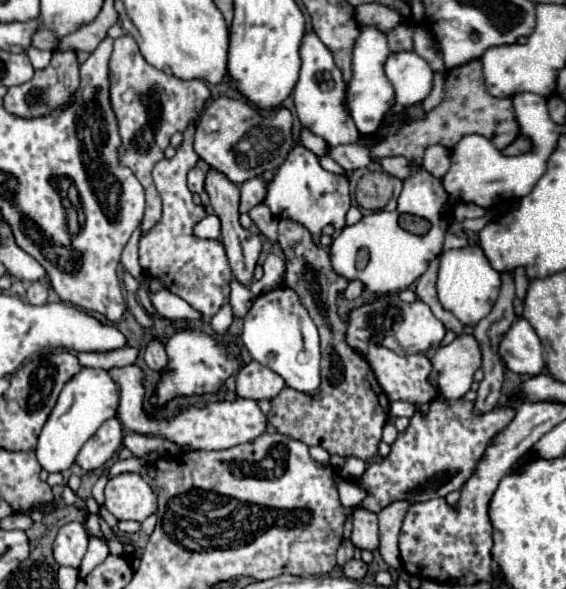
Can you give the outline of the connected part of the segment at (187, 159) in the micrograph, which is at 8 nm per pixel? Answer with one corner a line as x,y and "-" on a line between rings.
195,124
183,132
183,142
171,160
161,160
153,168
153,182
163,200
163,216
157,226
139,240
139,264
151,276
157,278
169,292
183,298
189,306
203,314
203,322
209,322
223,304
229,302
229,284
233,280
231,268
219,240
203,240
193,236
193,226
201,222
207,212
193,202
193,194
187,188
187,172
197,164
199,156
193,150

